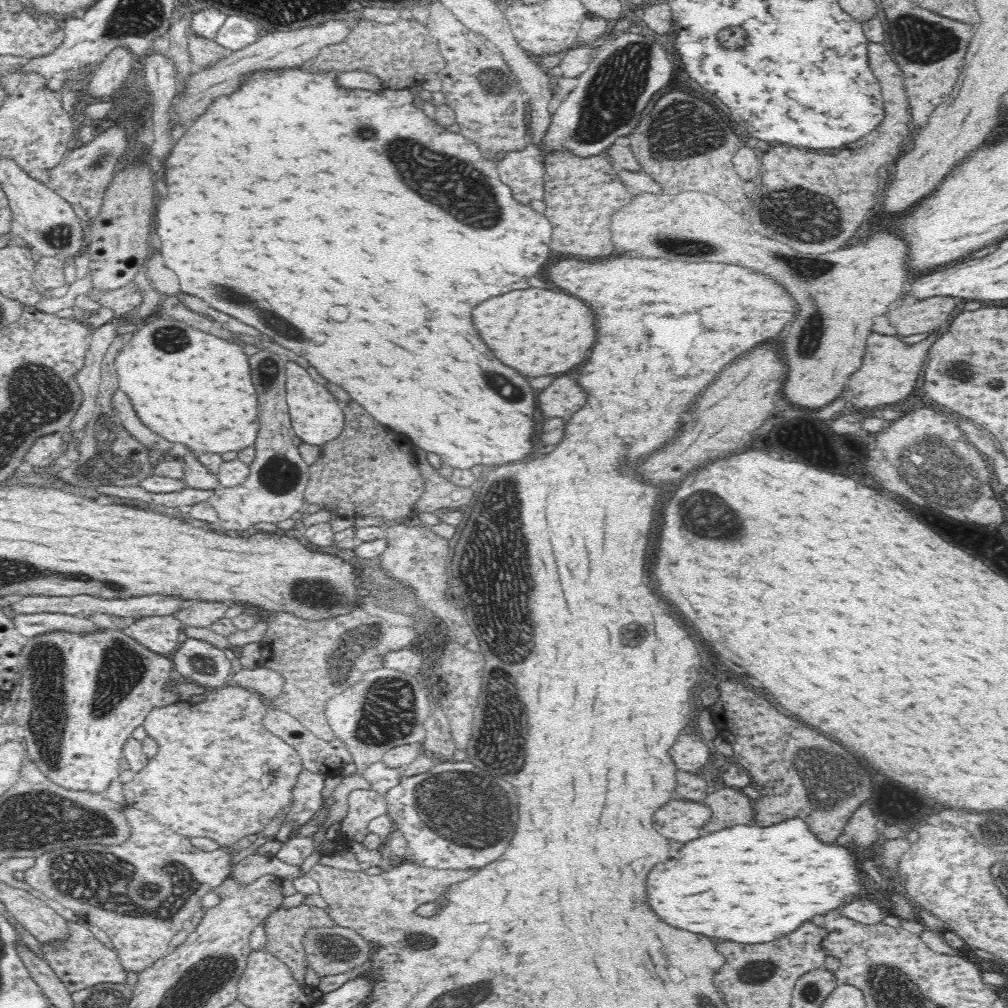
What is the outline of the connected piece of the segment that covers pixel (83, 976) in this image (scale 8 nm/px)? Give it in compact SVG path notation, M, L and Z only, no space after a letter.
M69 920L69 938L63 942L61 949L54 949L52 945L44 945L45 960L58 975L58 978L66 985L71 992L78 992L94 984L102 982L112 982L112 984L125 984L126 971L120 965L118 955L115 951L106 947L98 938L92 935L90 930L86 930L80 924L74 924L74 920Z

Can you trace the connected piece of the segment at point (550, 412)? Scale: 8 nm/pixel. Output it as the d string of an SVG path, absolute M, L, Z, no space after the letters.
M562 376L556 382L552 382L538 396L538 408L548 418L572 416L576 410L584 406L584 402L586 402L586 392L576 384L576 380L568 376Z

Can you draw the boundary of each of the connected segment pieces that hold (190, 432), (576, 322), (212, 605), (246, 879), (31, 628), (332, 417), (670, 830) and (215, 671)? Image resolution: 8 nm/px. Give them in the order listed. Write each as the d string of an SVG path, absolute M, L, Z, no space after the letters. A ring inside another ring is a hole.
M158 313L139 323L130 340L120 348L115 370L118 370L117 378L122 386L120 390L124 390L132 400L138 418L142 418L152 432L160 434L168 442L180 442L192 450L216 454L236 452L254 444L258 434L258 400L250 378L252 372L248 366L248 356L244 354L242 346L208 336L184 322ZM172 328L178 328L186 338L186 342L178 344L176 348L174 342L168 342L168 338L174 336L168 334Z
M538 288L514 290L482 302L472 310L472 324L500 362L528 378L568 372L588 358L596 340L594 314L584 302Z
M195 601L190 608L175 615L187 627L209 629L210 626L226 616L228 607L218 601Z
M252 854L243 861L231 866L226 879L232 879L238 885L249 885L264 875L274 875L279 878L294 879L300 875L299 867L282 862L277 856L265 857Z
M59 613L18 614L12 620L24 640L54 630L66 632L98 630L98 626L90 618Z
M296 362L286 363L286 398L289 406L291 427L294 437L308 444L323 445L340 436L344 428L344 415L341 404L328 392L326 386L310 378L310 374Z
M672 800L654 814L656 830L672 840L688 842L698 838L700 828L708 822L710 809L701 801Z
M188 637L170 659L184 680L209 690L226 686L231 678L231 661L209 642Z

